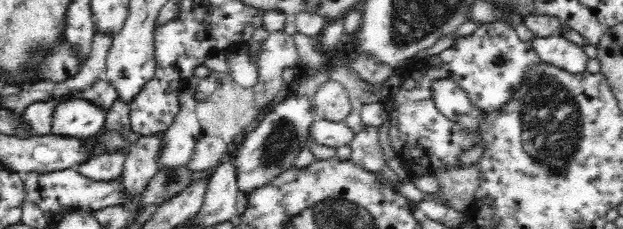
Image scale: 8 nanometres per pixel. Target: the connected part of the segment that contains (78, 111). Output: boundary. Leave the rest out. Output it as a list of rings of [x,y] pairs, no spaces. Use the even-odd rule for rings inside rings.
[[[84,99],[62,100],[52,114],[50,133],[86,139],[104,130],[106,111]]]

